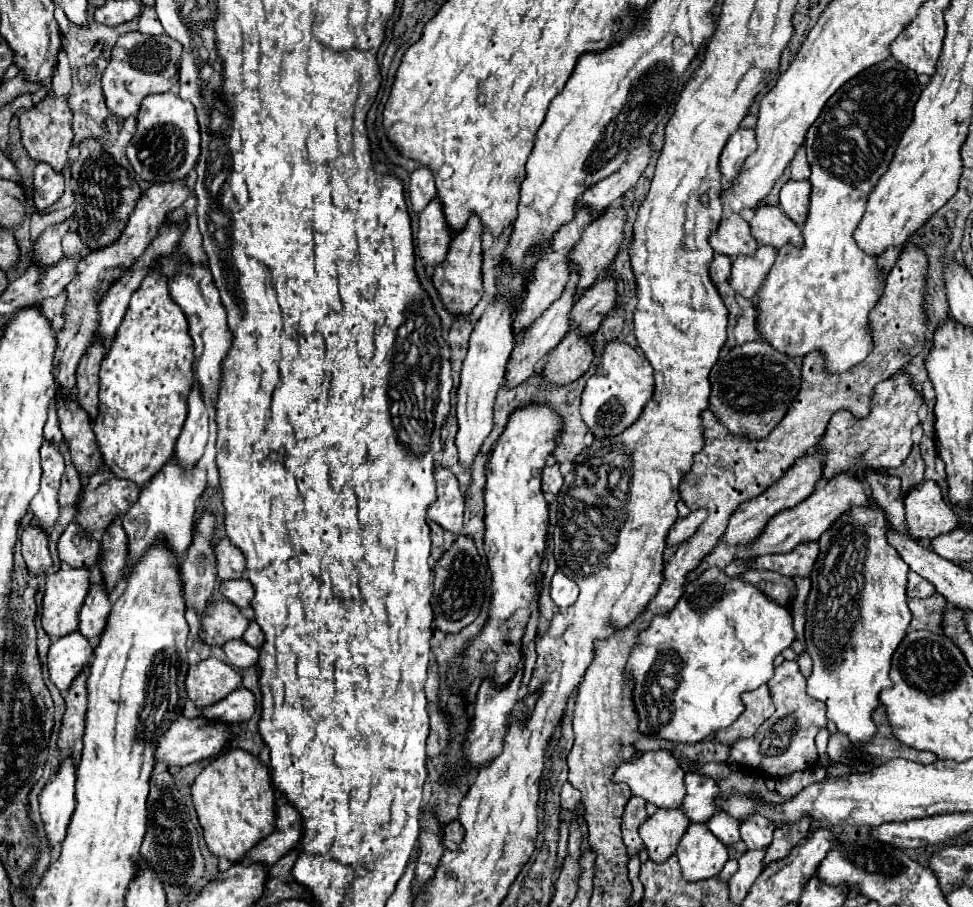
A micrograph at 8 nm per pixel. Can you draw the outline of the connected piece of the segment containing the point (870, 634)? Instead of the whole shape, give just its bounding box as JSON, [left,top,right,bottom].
[805,504,911,740]

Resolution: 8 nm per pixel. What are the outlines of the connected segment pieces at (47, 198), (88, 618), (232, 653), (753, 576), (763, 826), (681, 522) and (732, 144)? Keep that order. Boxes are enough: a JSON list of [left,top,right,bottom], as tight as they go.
[[33,162,63,210],[79,582,111,640],[223,640,259,668],[743,570,795,604],[741,816,775,850],[667,508,707,546],[719,128,757,192]]

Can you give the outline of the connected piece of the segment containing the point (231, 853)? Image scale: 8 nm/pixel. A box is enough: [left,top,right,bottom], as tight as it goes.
[191,748,275,862]

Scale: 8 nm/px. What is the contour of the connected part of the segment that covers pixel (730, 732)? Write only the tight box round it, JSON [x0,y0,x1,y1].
[721,684,773,746]

